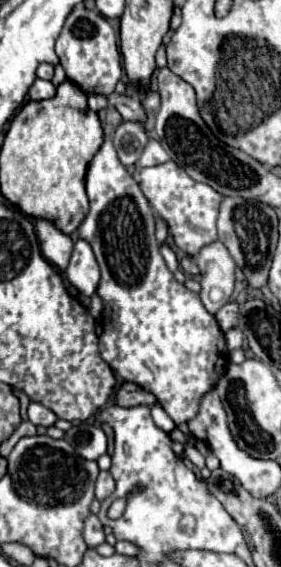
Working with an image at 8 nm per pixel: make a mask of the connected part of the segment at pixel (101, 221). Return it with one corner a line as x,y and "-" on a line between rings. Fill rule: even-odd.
111,138
95,154
87,170
87,196
91,210
77,228
77,236
87,240
95,252
101,268
101,282
97,294
103,300
103,334
101,334
101,356
125,382
139,384
157,396
157,402
173,418
173,422
185,424
195,418
199,400
217,384
227,364
227,350
223,332
217,326
215,316
203,308
199,296
179,284
159,252
155,240
155,212
143,196
139,184
119,162

